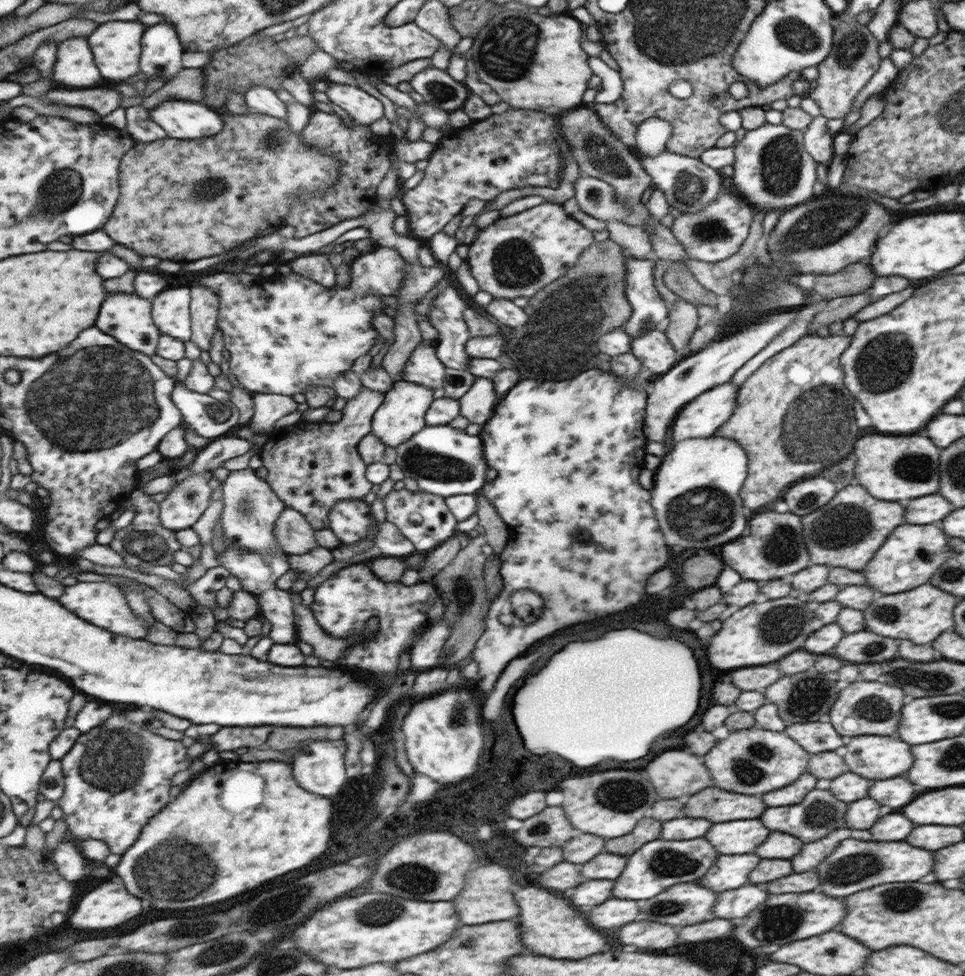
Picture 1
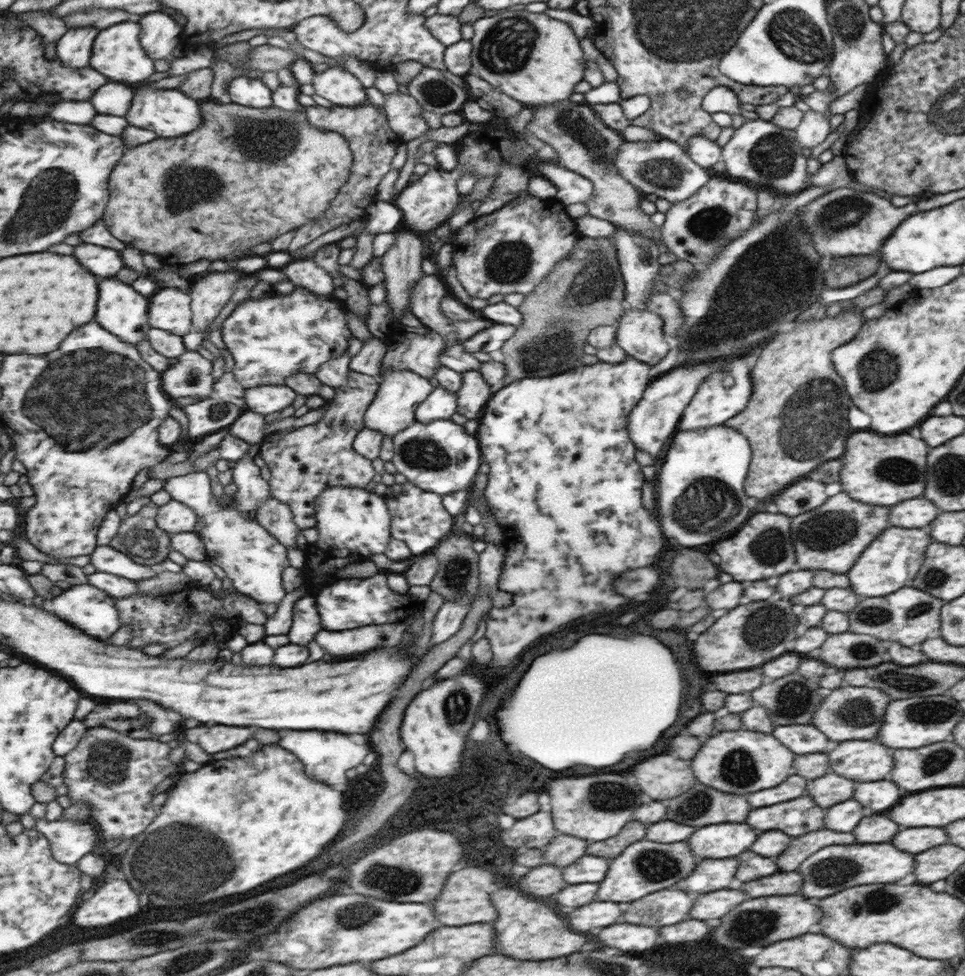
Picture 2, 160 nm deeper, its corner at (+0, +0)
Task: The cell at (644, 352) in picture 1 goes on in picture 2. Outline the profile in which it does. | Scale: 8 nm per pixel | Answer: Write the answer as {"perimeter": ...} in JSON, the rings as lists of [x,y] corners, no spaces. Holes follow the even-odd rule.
{"perimeter":[[[625,307],[615,324],[615,344],[649,366],[656,365],[672,346],[662,331],[661,318],[645,309]]]}

